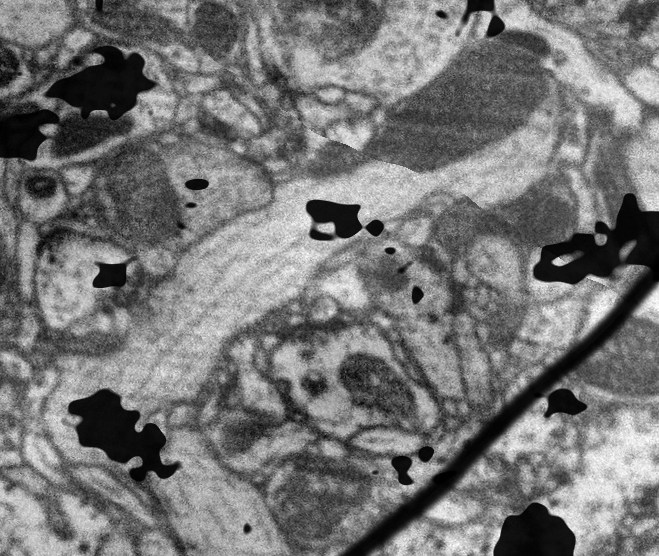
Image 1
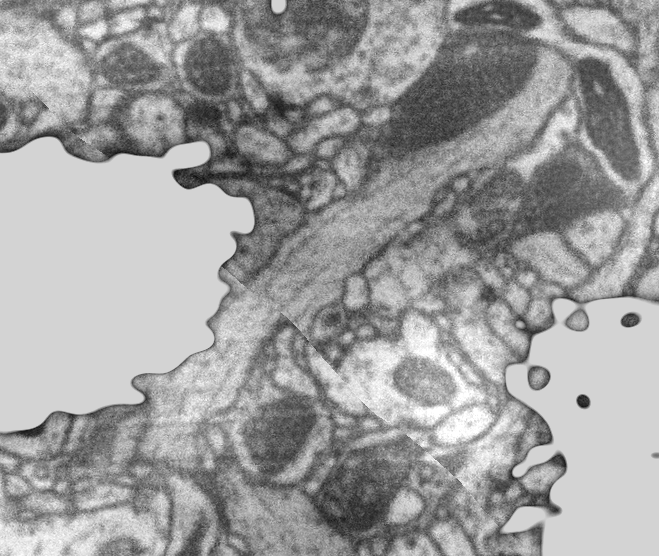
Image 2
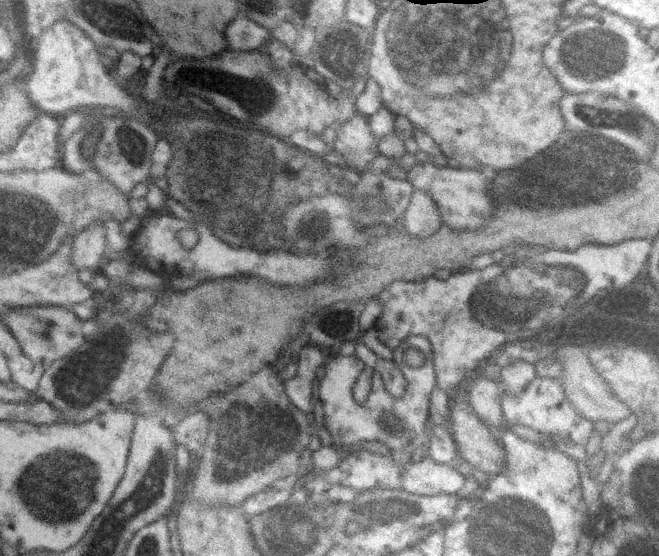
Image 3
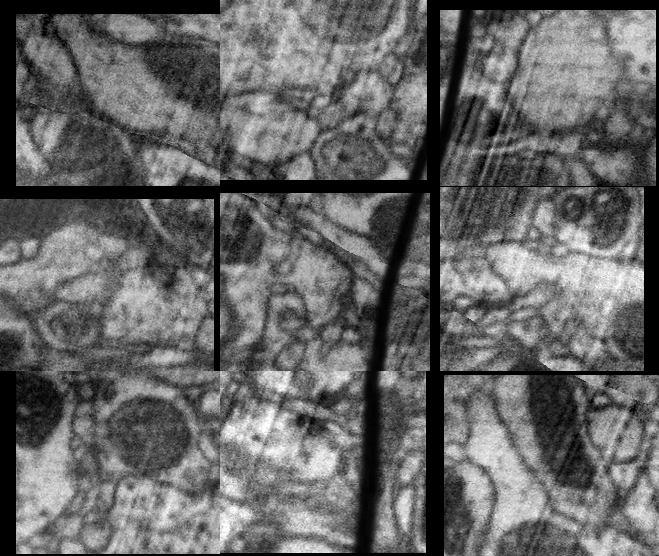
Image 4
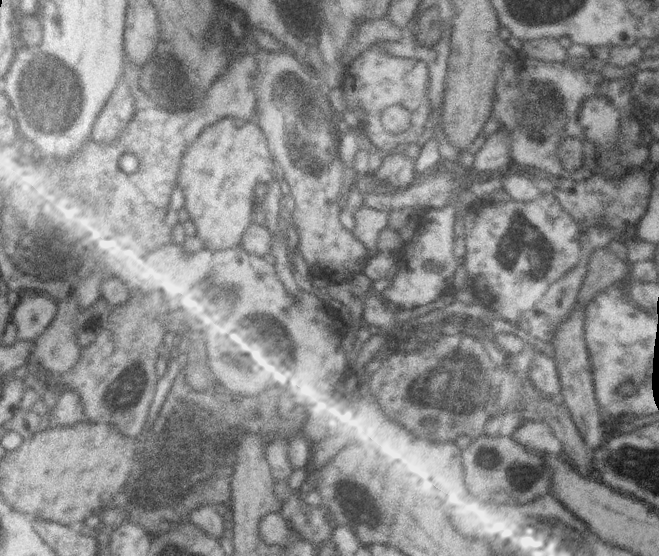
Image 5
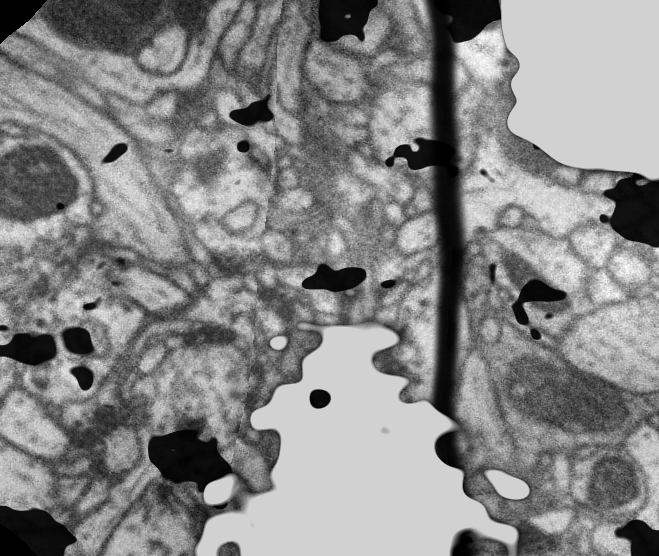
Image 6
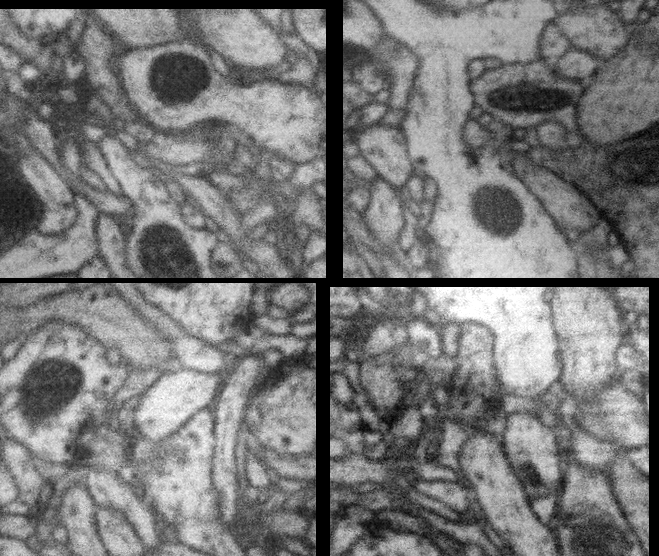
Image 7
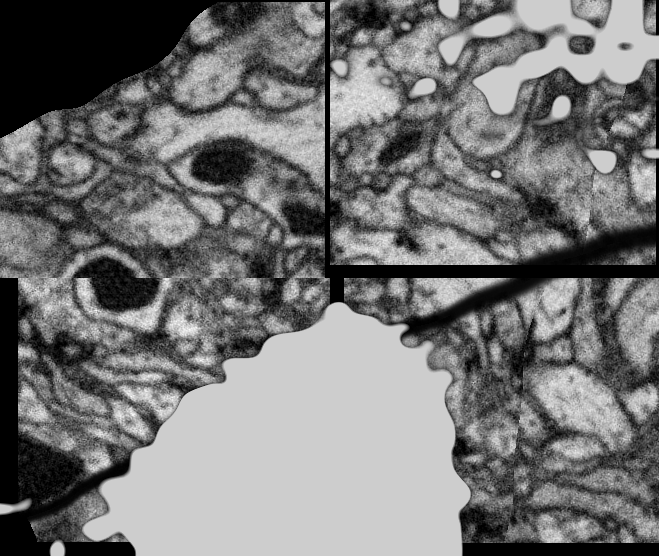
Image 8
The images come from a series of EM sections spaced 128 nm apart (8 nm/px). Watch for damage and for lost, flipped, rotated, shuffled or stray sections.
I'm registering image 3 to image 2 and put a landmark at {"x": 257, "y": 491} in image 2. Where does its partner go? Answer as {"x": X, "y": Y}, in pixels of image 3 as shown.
{"x": 214, "y": 484}

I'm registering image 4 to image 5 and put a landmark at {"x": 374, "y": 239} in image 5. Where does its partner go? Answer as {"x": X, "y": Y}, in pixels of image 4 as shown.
{"x": 297, "y": 320}

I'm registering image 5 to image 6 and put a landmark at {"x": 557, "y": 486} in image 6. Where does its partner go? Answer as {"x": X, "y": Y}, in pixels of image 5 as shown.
{"x": 223, "y": 545}

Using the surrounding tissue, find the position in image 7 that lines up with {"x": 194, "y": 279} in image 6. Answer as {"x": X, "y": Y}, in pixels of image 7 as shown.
{"x": 220, "y": 352}

